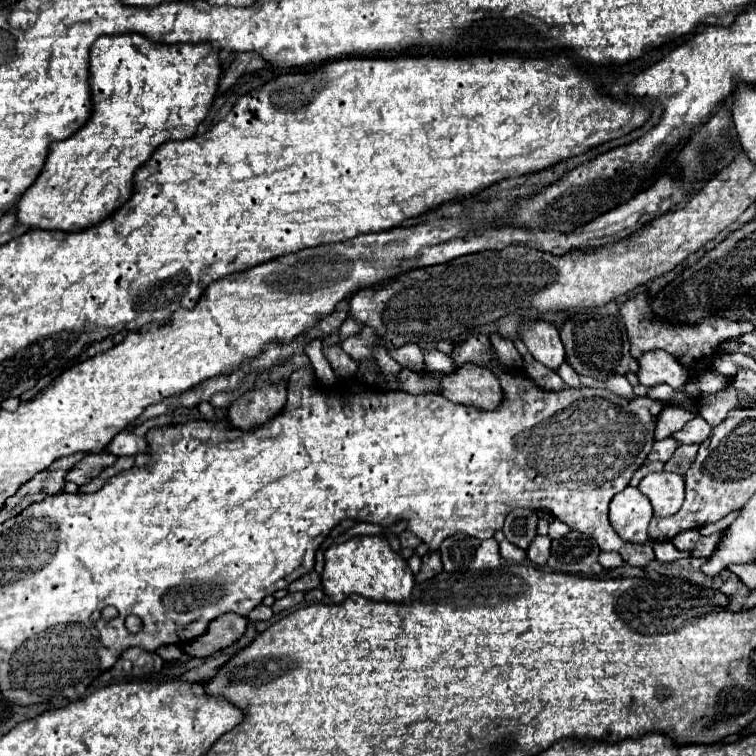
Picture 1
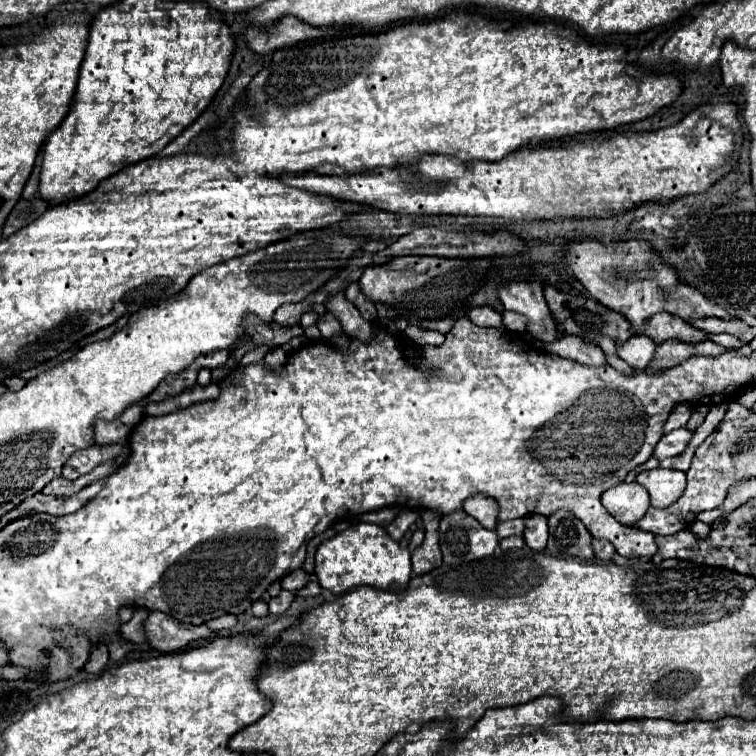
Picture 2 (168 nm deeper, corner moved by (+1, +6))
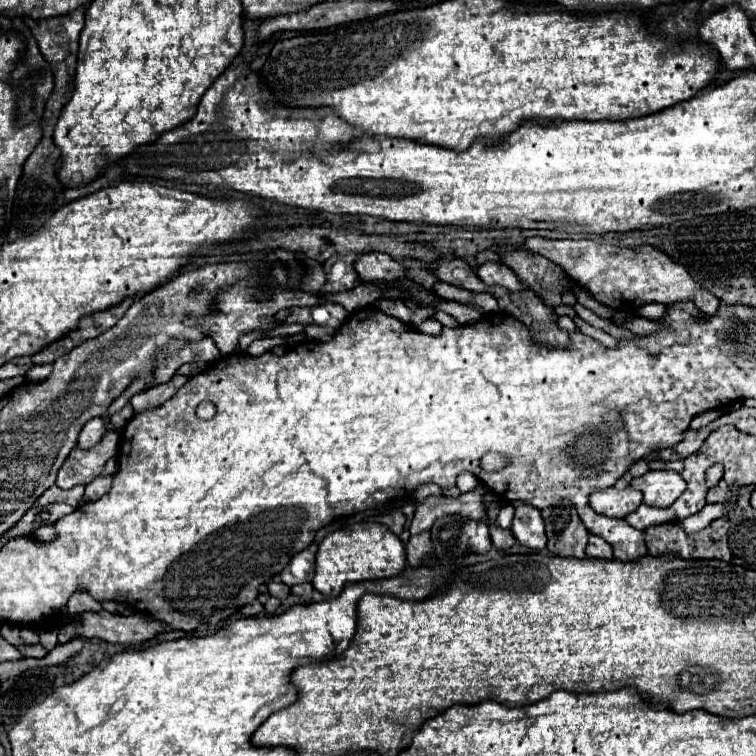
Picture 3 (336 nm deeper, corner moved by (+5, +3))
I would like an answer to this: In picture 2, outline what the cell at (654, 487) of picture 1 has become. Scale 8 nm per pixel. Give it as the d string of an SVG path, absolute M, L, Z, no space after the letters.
M650 469L642 471L636 481L644 485L650 493L650 501L654 507L670 507L674 501L680 499L686 487L686 473L676 469Z

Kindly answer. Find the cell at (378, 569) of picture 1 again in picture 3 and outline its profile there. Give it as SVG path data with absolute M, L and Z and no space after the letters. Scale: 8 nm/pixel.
M358 522L342 530L330 532L318 546L314 588L324 596L338 596L346 582L382 580L400 574L406 568L406 552L400 538L386 526L376 522Z

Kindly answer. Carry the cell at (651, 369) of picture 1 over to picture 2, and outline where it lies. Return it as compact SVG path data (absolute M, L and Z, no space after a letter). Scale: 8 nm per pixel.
M632 335L632 339L628 339L622 347L616 349L618 349L618 357L622 357L628 365L644 371L654 359L656 343L646 335Z

